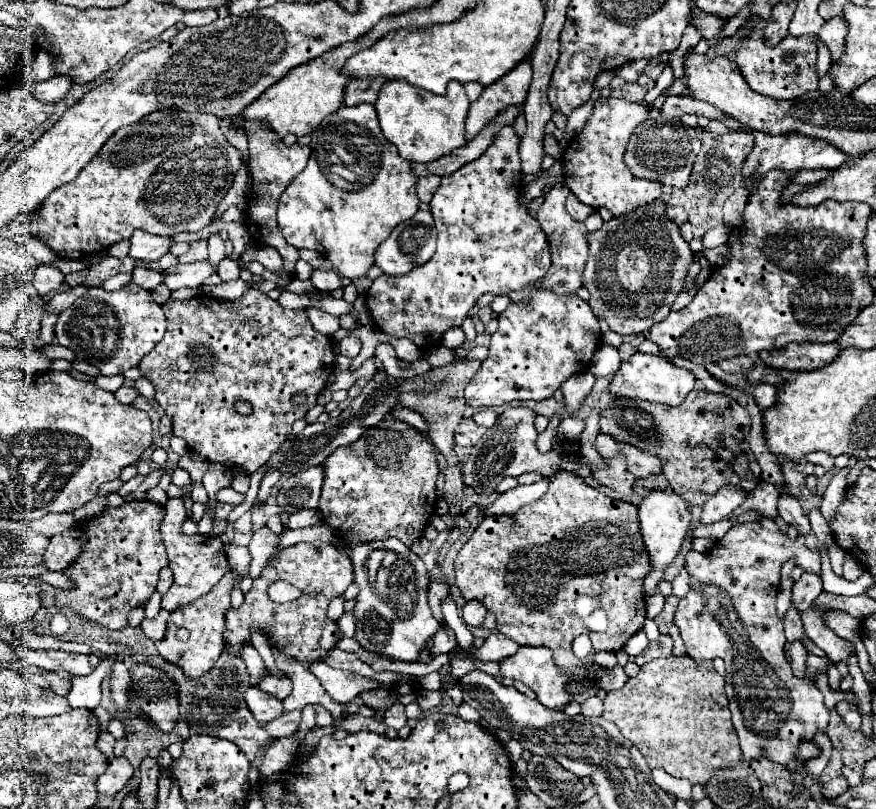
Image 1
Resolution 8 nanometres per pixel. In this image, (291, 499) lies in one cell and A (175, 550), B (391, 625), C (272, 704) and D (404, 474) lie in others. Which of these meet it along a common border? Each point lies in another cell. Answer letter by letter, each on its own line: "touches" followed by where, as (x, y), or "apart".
A: apart
B: apart
C: apart
D: touches (321, 486)

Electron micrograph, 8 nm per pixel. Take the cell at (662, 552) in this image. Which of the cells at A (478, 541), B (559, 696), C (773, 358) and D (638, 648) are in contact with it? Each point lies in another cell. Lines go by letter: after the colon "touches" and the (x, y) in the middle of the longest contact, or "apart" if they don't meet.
A: touches (642, 538)
B: apart
C: apart
D: apart

